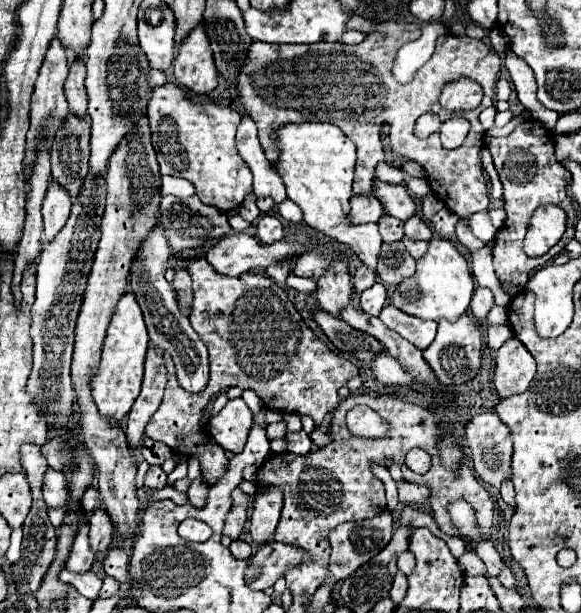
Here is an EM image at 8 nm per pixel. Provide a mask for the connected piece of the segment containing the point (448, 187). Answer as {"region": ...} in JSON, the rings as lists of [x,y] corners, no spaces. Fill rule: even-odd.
{"region":[[[382,22],[380,28],[362,44],[266,44],[254,42],[250,46],[250,54],[246,58],[246,66],[242,66],[242,74],[238,78],[240,100],[244,102],[246,112],[258,126],[258,138],[270,162],[278,160],[278,146],[274,144],[272,130],[288,122],[330,122],[336,124],[358,150],[358,162],[354,172],[354,194],[370,194],[376,166],[385,160],[380,127],[388,125],[390,148],[396,156],[414,160],[426,170],[428,184],[432,192],[460,218],[466,218],[474,212],[486,210],[490,204],[488,198],[488,182],[484,178],[484,170],[480,164],[480,148],[484,146],[484,128],[478,122],[478,114],[492,104],[494,86],[500,72],[500,56],[484,42],[468,36],[444,34],[436,40],[436,50],[432,58],[418,70],[410,84],[398,84],[392,74],[392,60],[396,50],[418,38],[418,30],[412,30],[412,24],[402,28],[402,22]],[[360,70],[376,70],[376,76],[360,76]],[[468,76],[482,84],[484,98],[482,104],[474,110],[448,111],[442,108],[439,95],[444,82],[454,78]],[[433,112],[441,122],[454,116],[466,118],[472,126],[464,140],[464,144],[456,150],[446,150],[440,144],[438,132],[428,136],[426,140],[418,140],[414,136],[414,124],[420,114]],[[384,113],[392,113],[388,123]]]}

